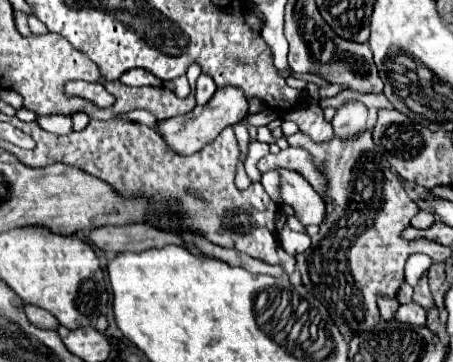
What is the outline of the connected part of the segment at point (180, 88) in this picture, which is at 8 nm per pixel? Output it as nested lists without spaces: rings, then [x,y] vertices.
[[[178,76],[178,80],[166,82],[164,86],[166,86],[166,88],[170,88],[170,90],[174,90],[174,92],[176,92],[176,96],[180,96],[180,98],[186,98],[186,96],[190,94],[190,84],[188,84],[186,76]]]

